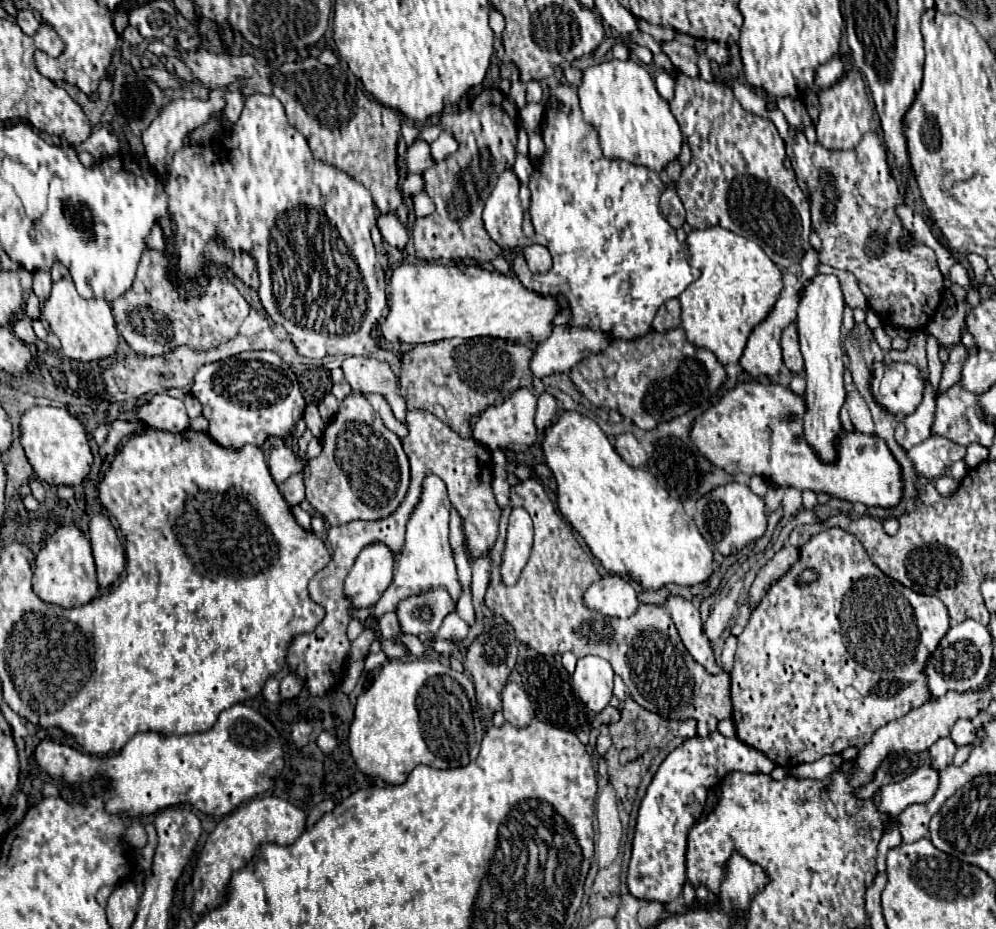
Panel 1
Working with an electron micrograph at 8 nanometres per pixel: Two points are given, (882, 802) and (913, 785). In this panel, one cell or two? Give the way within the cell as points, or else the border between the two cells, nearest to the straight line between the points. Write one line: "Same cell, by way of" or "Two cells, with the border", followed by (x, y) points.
Same cell, by way of (918, 794), (921, 786)

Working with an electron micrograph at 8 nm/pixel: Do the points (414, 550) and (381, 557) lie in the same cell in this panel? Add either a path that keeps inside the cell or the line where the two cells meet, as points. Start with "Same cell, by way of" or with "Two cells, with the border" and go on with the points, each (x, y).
Two cells, with the border (371, 608), (379, 601), (381, 595), (393, 582), (396, 565), (395, 555)

